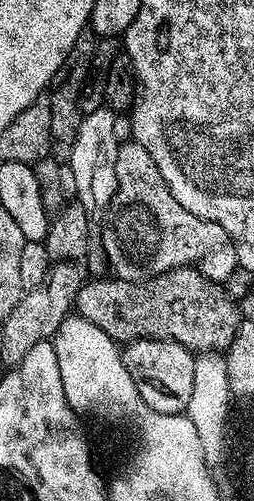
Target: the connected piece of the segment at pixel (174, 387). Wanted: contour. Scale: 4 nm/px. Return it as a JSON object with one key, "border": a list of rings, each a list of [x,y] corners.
{"border":[[[133,340],[123,345],[122,355],[146,406],[162,414],[180,414],[187,409],[196,365],[196,356],[189,348],[173,340]]]}

